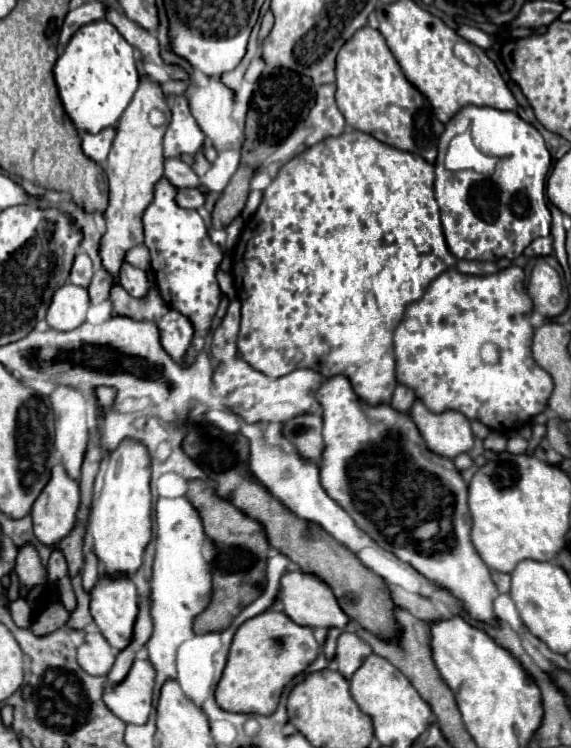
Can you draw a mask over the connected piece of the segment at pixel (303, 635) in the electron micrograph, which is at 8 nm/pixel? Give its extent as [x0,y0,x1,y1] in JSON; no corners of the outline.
[216,610,318,714]

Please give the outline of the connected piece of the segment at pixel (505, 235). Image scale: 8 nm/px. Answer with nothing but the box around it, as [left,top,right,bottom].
[434,106,550,262]

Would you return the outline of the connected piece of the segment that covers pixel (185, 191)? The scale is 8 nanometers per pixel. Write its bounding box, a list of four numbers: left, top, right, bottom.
[176,188,204,208]

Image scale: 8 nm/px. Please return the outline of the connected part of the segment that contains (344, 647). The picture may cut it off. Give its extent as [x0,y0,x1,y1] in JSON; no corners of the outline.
[328,632,372,680]

